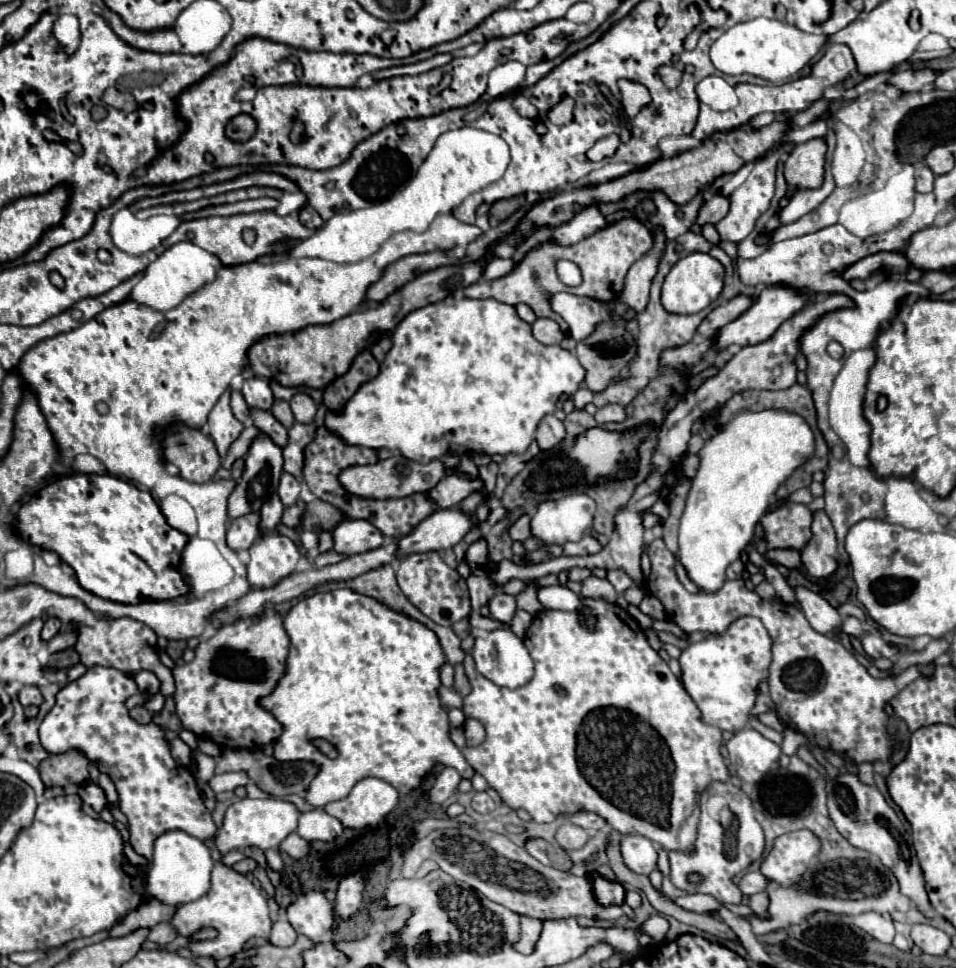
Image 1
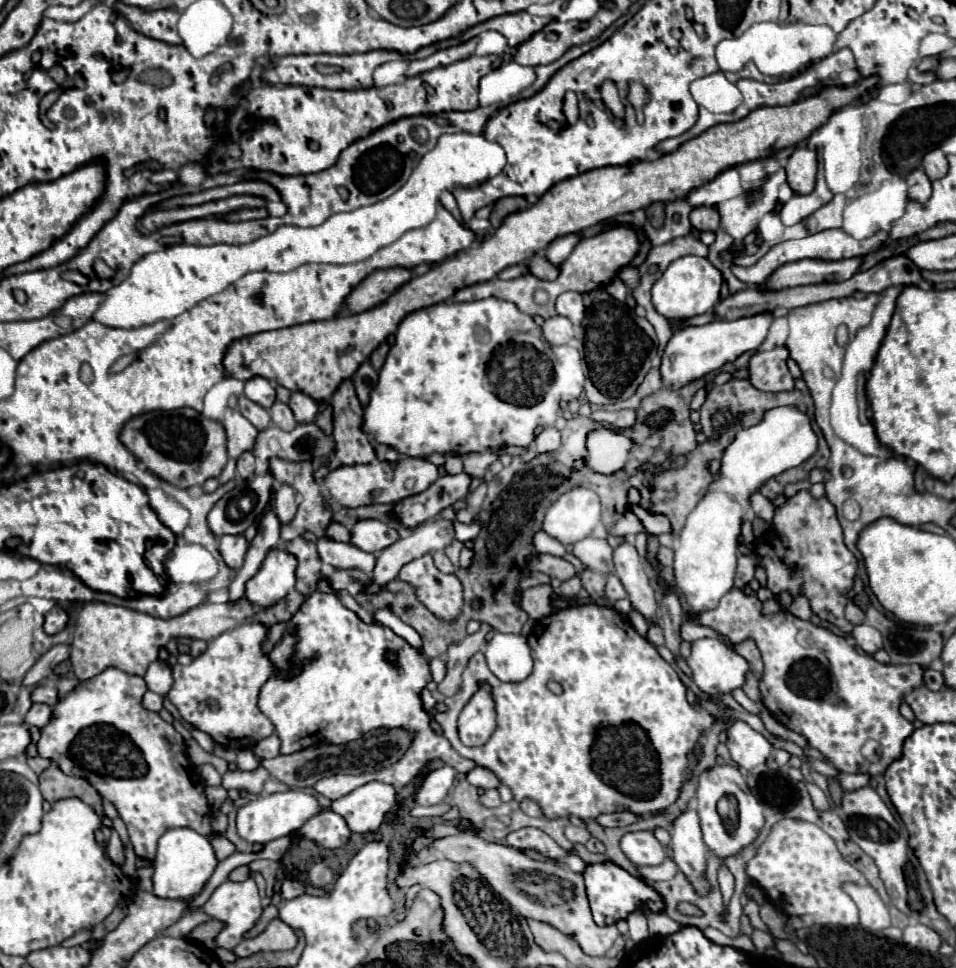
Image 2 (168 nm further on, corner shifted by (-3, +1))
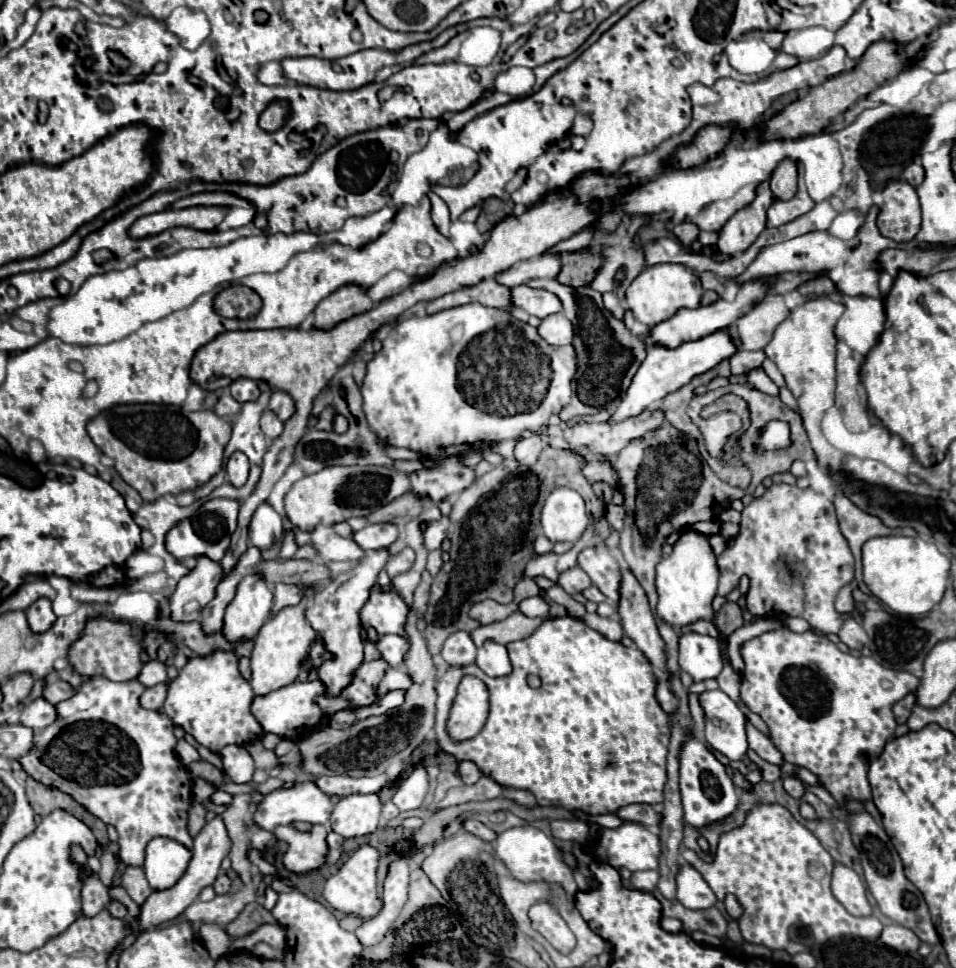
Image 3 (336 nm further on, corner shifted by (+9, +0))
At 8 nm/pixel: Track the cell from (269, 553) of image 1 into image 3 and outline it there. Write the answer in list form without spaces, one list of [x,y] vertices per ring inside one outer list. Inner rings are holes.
[[[248,574],[240,580],[234,600],[224,614],[222,634],[228,642],[246,642],[258,636],[272,608],[272,590],[258,574]]]

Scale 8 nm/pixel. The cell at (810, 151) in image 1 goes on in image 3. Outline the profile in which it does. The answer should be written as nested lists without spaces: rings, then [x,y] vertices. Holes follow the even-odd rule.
[[[782,160],[770,178],[770,190],[776,200],[790,200],[796,194],[796,164],[792,160]]]

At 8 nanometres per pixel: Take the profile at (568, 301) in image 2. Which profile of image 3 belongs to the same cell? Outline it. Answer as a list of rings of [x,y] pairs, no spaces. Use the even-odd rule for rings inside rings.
[[[514,286],[510,288],[512,292],[512,306],[520,308],[532,316],[546,318],[550,314],[556,314],[562,310],[560,300],[548,292],[548,290],[536,290],[528,286]]]

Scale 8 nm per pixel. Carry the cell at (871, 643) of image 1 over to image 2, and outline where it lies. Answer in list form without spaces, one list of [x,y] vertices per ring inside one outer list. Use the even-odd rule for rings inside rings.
[[[856,625],[852,635],[854,635],[858,647],[862,647],[868,655],[872,655],[878,649],[882,649],[882,635],[870,625]]]

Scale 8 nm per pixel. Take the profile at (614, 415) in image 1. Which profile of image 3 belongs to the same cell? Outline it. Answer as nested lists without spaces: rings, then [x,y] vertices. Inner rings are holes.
[[[644,410],[636,418],[628,418],[618,424],[574,424],[564,430],[564,440],[570,446],[586,446],[590,452],[600,454],[602,458],[610,458],[618,454],[632,438],[640,438],[650,430],[660,428],[666,422],[664,410]]]

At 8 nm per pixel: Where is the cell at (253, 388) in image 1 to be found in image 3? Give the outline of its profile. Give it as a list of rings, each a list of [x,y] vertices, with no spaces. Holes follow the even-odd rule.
[[[238,378],[230,384],[230,394],[240,402],[254,402],[258,396],[260,396],[260,390],[258,390],[258,384],[254,380],[248,380],[248,378]]]

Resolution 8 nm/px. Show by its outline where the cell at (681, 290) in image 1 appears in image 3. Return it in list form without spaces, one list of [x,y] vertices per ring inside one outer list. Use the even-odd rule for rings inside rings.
[[[656,264],[644,268],[634,278],[634,282],[626,290],[626,304],[638,322],[654,326],[674,316],[680,308],[698,308],[700,296],[702,296],[702,284],[692,270],[680,264]]]

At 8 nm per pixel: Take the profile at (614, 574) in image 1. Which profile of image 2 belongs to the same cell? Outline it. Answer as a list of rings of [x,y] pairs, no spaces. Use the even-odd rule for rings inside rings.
[[[610,573],[610,575],[608,575],[608,583],[606,583],[606,595],[608,595],[608,599],[612,599],[612,601],[628,597],[628,593],[624,591],[624,585],[620,583],[620,579],[618,579],[614,573]]]

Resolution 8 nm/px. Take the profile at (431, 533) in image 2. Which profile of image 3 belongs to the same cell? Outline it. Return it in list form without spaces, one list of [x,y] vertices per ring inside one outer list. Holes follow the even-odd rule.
[[[376,550],[370,552],[364,560],[360,560],[350,572],[338,574],[330,580],[330,584],[322,590],[316,592],[312,606],[306,608],[306,620],[310,622],[310,626],[322,634],[326,650],[334,654],[334,660],[328,660],[320,666],[318,670],[318,678],[324,684],[326,698],[336,698],[340,696],[340,692],[344,688],[348,688],[348,684],[352,682],[352,672],[358,670],[358,666],[362,664],[364,658],[364,646],[362,646],[362,628],[360,628],[360,618],[358,612],[364,606],[364,602],[368,600],[368,592],[370,588],[376,584],[378,572],[384,568],[388,558],[386,550]]]

